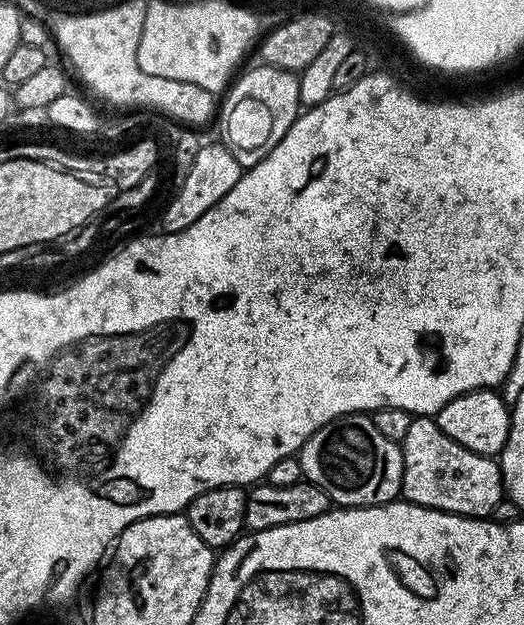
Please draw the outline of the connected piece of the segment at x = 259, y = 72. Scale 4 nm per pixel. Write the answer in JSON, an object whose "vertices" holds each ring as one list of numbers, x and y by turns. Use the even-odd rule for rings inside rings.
{"vertices":[[258,63,255,69,248,70,240,77,229,86,225,94,226,102,220,105,221,140,239,165,249,167,260,163,260,159,264,159,264,155,268,155,268,151,284,139,288,127,292,127,298,118,302,100,297,72]]}

